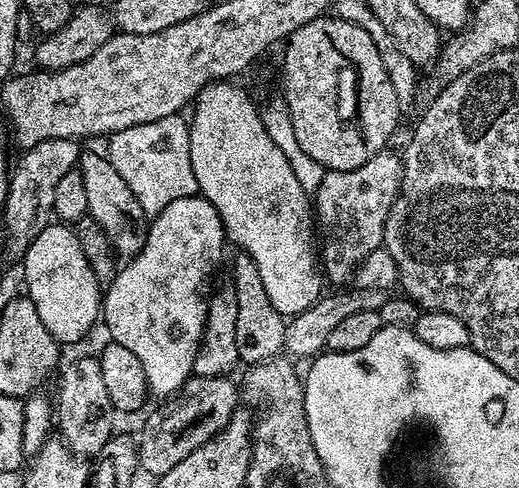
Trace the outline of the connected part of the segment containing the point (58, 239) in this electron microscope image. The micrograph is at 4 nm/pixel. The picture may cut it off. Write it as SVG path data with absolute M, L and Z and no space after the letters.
M201 194L176 198L176 202L168 202L168 206L164 206L164 210L160 210L160 214L149 221L142 249L137 256L119 267L116 278L103 289L98 284L96 274L92 274L92 266L88 266L88 258L84 258L77 231L69 224L51 222L44 230L40 230L40 234L36 234L26 255L21 257L22 276L26 279L24 292L36 306L36 314L40 314L40 322L44 322L48 334L52 334L52 338L56 338L62 346L80 343L93 330L98 311L102 308L106 328L110 331L109 339L132 350L132 354L136 354L136 358L140 358L140 363L144 365L151 397L169 398L179 392L194 375L196 354L210 305L210 279L222 260L225 248L228 248L226 231L220 214L216 214L216 206L212 206L212 202L205 200Z

